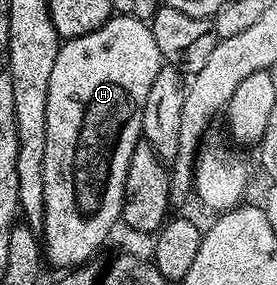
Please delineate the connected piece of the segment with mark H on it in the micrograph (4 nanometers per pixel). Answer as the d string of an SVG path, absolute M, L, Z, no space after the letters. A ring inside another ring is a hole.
M113 16L102 28L90 32L86 36L69 38L61 45L58 56L54 60L54 69L50 71L50 92L46 92L46 160L44 161L44 183L46 184L46 216L42 235L42 254L52 266L63 268L79 268L89 261L88 258L108 238L108 233L120 222L120 209L124 199L126 184L126 168L130 168L130 156L142 135L142 112L146 104L146 96L150 92L150 84L154 84L154 76L158 76L162 59L158 52L158 44L154 44L152 27L149 23L139 22L133 18Z

